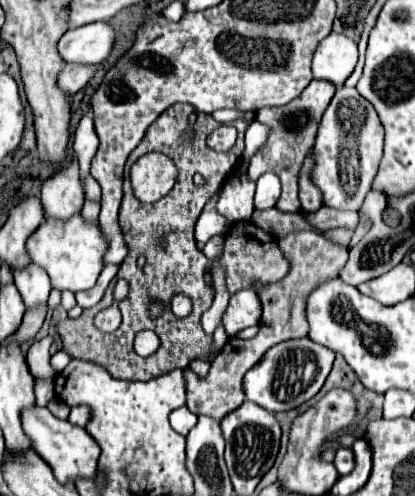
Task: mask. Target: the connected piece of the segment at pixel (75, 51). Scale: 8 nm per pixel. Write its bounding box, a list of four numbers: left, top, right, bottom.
[58,22,114,64]

